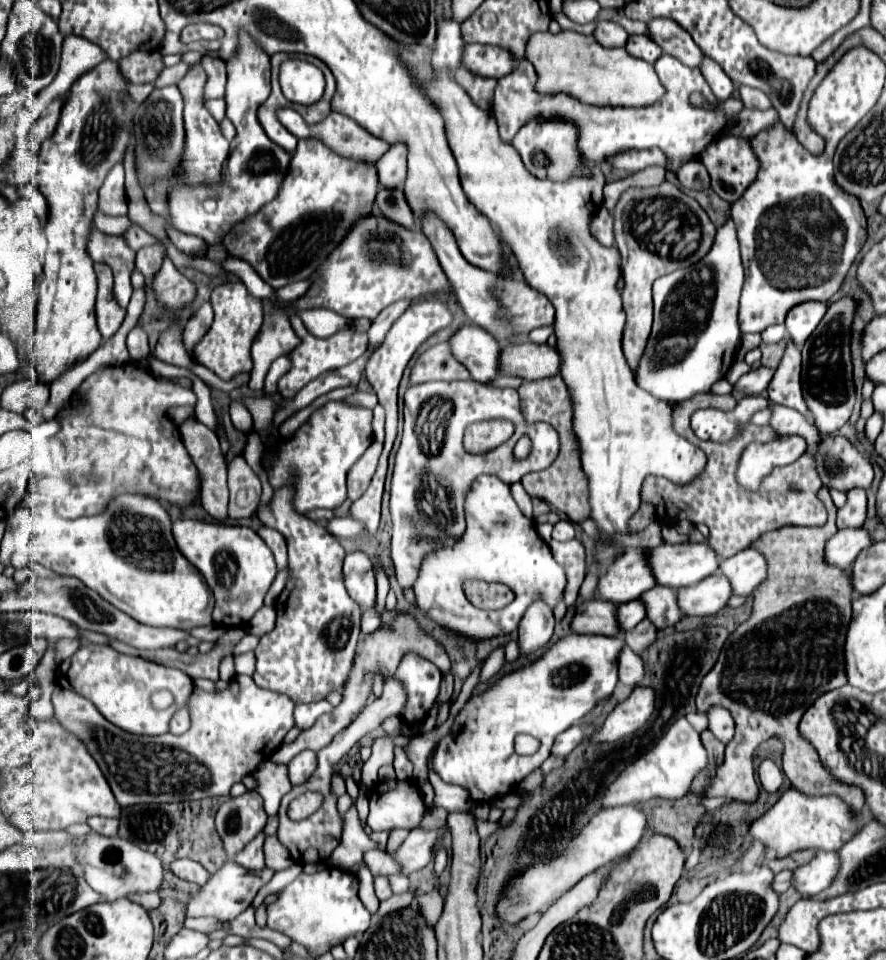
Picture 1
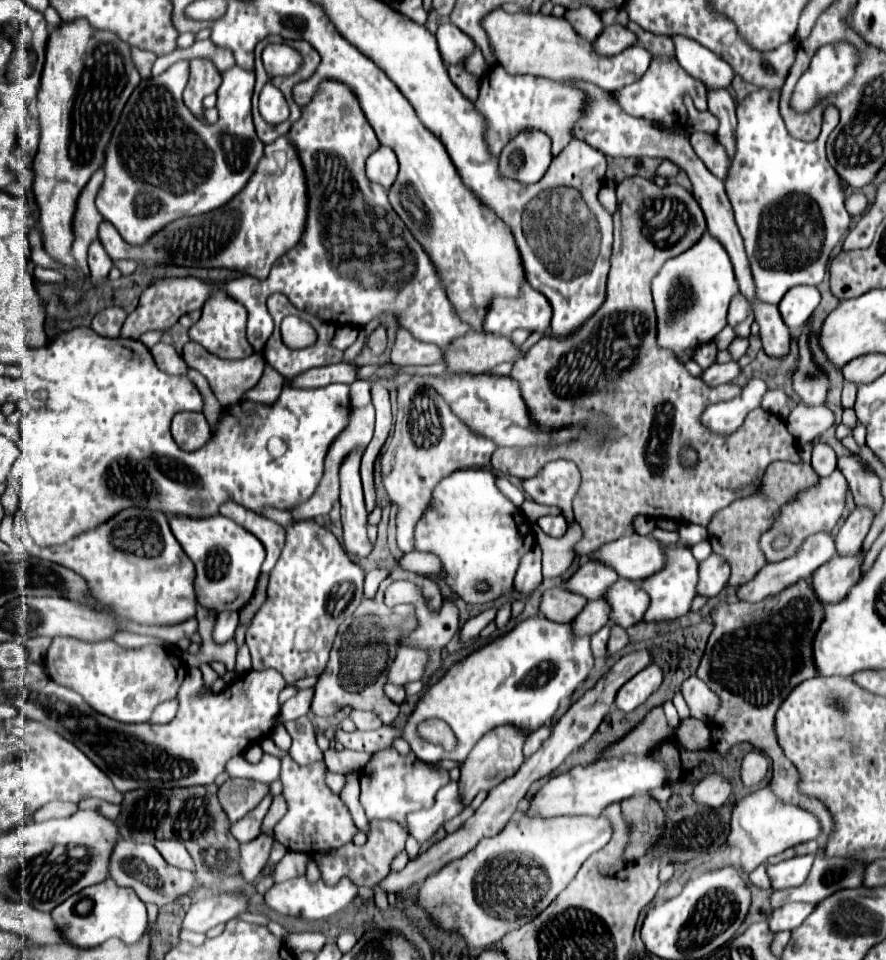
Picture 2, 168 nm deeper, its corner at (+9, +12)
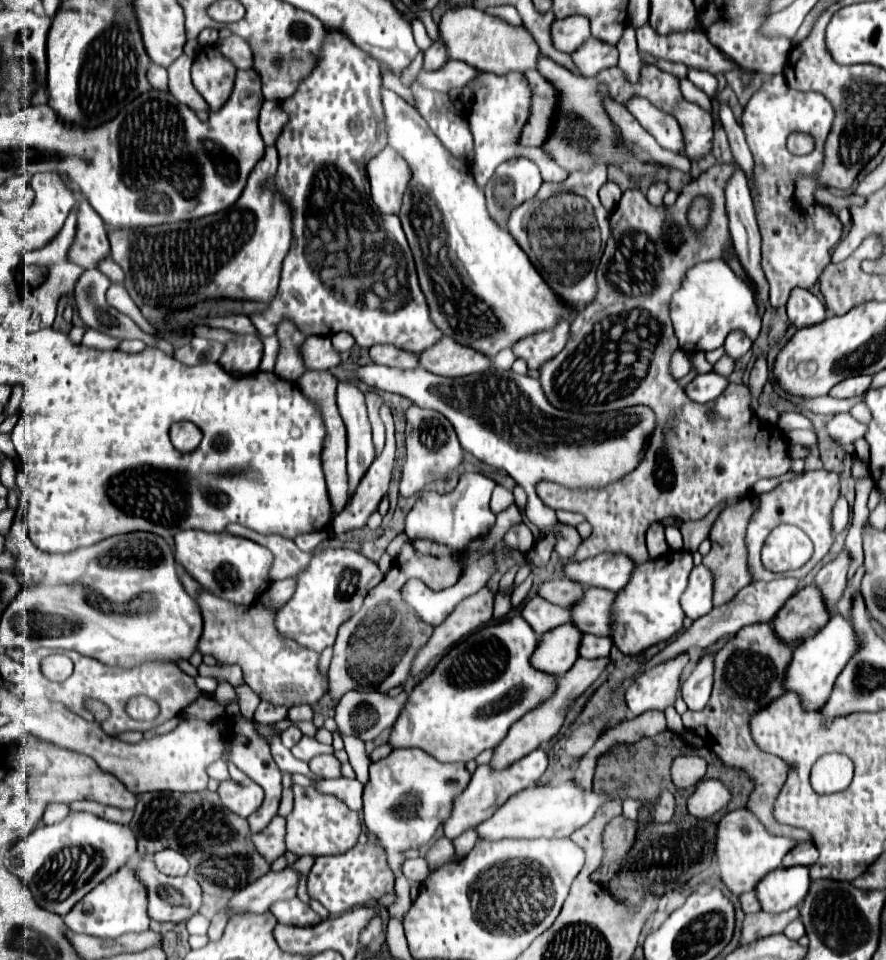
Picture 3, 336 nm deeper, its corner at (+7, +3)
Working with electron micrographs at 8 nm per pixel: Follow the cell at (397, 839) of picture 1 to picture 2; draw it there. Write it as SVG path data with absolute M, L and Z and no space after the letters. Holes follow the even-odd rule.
M372 820L370 822L370 834L368 834L368 842L364 846L356 846L356 844L346 844L342 848L338 848L334 854L316 854L318 860L318 868L324 874L324 880L328 884L336 884L342 876L348 876L354 884L370 888L376 882L384 880L390 874L390 862L392 858L404 850L408 832L398 824L398 822L390 822L390 820Z

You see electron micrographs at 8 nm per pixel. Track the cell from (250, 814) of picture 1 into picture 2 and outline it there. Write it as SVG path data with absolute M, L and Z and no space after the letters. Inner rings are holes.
M232 778L220 786L218 800L220 800L224 812L228 814L230 824L234 824L240 818L244 818L244 814L254 810L266 794L268 794L268 784Z

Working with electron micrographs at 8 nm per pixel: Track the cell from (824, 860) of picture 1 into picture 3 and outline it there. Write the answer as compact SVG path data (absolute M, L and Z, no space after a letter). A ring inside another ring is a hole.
M788 867L774 869L756 885L756 895L762 911L782 913L800 905L808 893L810 875L808 867Z

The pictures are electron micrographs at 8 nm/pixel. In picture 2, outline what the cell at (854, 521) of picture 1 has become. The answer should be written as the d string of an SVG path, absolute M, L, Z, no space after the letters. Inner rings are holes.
M834 470L828 478L820 478L816 488L802 490L798 494L796 502L784 506L784 510L776 518L774 526L760 538L760 548L766 554L768 562L780 562L780 560L792 556L808 534L816 534L820 530L832 530L836 526L836 522L842 518L842 512L846 508L846 494L848 494L848 484L846 484L846 478L840 474L840 470ZM776 534L788 534L788 538L792 538L792 542L784 550L776 550L772 546L772 542L776 540Z

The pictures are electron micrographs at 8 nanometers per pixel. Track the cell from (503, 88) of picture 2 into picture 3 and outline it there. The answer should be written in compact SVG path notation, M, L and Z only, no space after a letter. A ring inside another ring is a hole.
M478 71L478 75L468 83L470 91L474 93L474 105L468 113L470 131L474 137L474 159L470 165L470 173L474 181L484 187L488 179L492 177L494 169L514 157L528 157L532 163L538 165L542 181L564 181L568 173L560 169L554 161L550 161L542 149L538 147L524 147L518 143L518 135L528 119L528 105L532 91L528 87L528 81L522 73L510 73L510 75L490 75L484 71Z

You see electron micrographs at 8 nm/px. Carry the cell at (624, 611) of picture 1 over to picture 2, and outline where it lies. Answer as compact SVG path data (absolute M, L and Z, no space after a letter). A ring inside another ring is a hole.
M606 598L588 602L586 608L582 610L582 614L572 622L574 632L576 634L594 634L596 630L600 630L602 626L606 626L610 622L610 612L612 612L612 606L608 606Z

